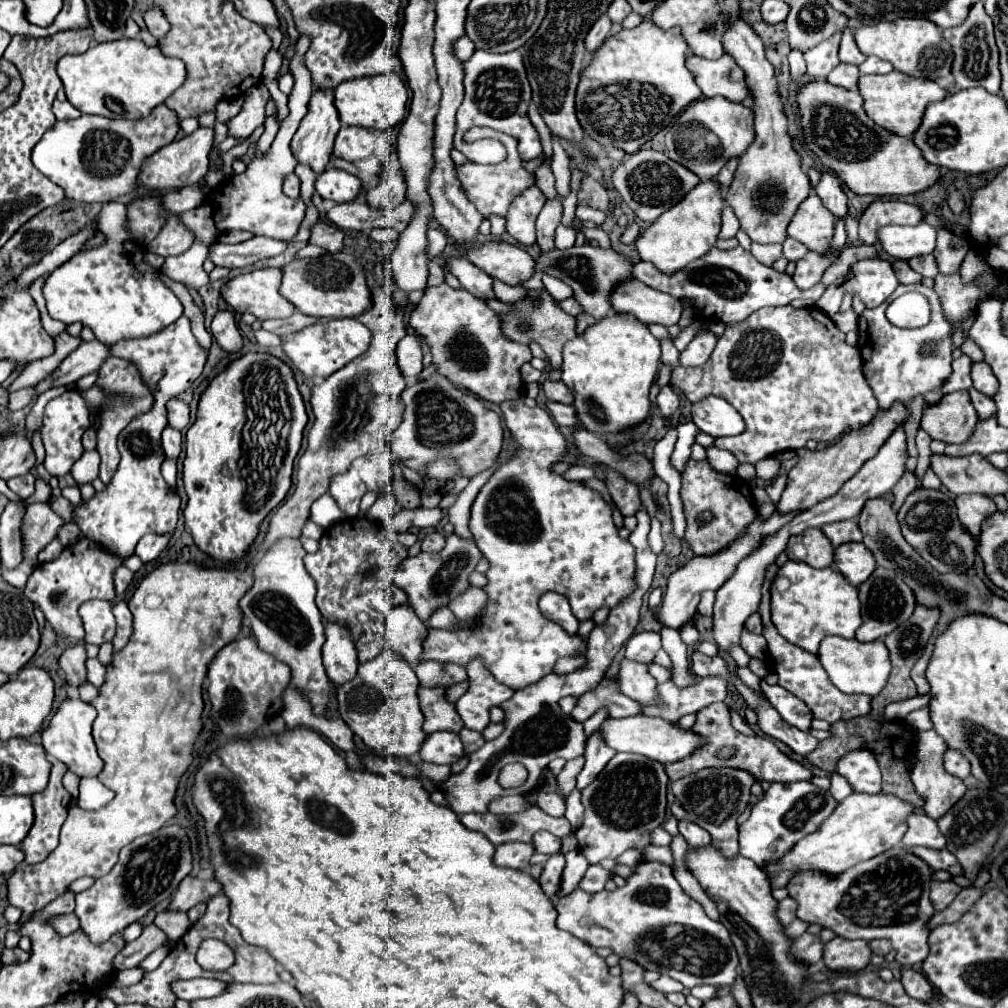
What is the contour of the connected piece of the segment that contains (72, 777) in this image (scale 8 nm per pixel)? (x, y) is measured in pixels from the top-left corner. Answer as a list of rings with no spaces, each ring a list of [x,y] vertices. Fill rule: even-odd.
[[[67,771],[62,779],[63,786],[73,799],[77,799],[79,795],[79,782],[80,778],[71,771]]]

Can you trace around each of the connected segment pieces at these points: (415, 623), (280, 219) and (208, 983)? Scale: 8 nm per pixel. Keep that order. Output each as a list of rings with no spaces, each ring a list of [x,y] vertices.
[[[405,603],[391,609],[385,623],[385,645],[399,651],[411,667],[419,665],[421,645],[427,635],[427,625],[417,617],[417,613]]]
[[[299,37],[297,41],[297,53],[291,61],[291,71],[295,77],[295,87],[289,93],[289,115],[287,119],[281,123],[279,133],[271,145],[271,151],[263,157],[263,159],[253,159],[247,169],[241,175],[231,177],[231,181],[225,185],[218,185],[212,192],[207,195],[195,209],[189,209],[185,213],[179,213],[181,223],[195,235],[195,239],[203,245],[209,245],[211,241],[215,241],[219,237],[219,233],[223,231],[231,231],[231,229],[239,229],[239,231],[251,231],[253,235],[261,235],[261,237],[271,237],[271,239],[279,239],[279,241],[293,241],[293,237],[297,235],[297,229],[305,217],[307,205],[303,203],[303,199],[291,199],[281,191],[283,185],[283,177],[291,171],[295,171],[295,159],[291,153],[291,137],[295,135],[301,119],[307,115],[307,103],[309,97],[313,93],[311,87],[311,79],[307,75],[307,69],[301,63],[301,57],[305,55],[309,47],[309,37]]]
[[[187,979],[187,981],[175,981],[171,983],[173,993],[179,999],[195,1001],[203,997],[215,997],[225,991],[225,983],[217,979]]]

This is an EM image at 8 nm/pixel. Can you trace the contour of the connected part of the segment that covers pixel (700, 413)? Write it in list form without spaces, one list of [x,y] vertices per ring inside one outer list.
[[[709,395],[691,405],[693,423],[711,437],[743,433],[743,419],[723,397]]]

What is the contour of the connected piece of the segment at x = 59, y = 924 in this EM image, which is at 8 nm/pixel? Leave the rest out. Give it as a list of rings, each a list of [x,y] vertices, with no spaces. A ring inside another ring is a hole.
[[[75,913],[61,915],[61,917],[55,917],[55,919],[53,919],[53,927],[55,927],[55,931],[57,931],[61,937],[67,937],[67,935],[71,935],[73,931],[79,929],[79,919],[75,919]]]

